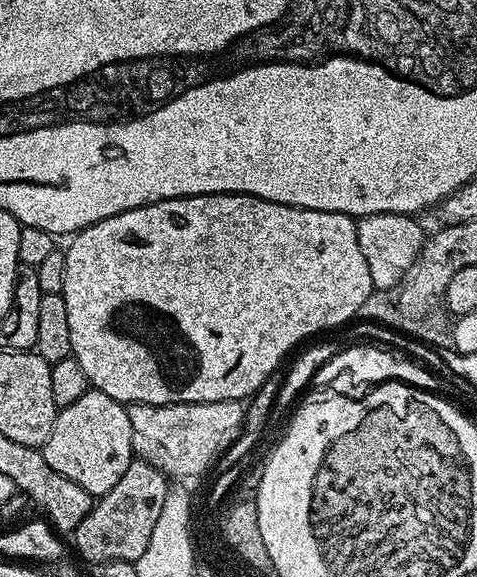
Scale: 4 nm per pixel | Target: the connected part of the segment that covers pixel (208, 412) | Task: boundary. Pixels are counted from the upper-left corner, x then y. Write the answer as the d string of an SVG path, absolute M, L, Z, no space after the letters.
M243 401L128 405L127 414L135 432L134 456L148 461L171 479L201 476L236 441L247 419Z

